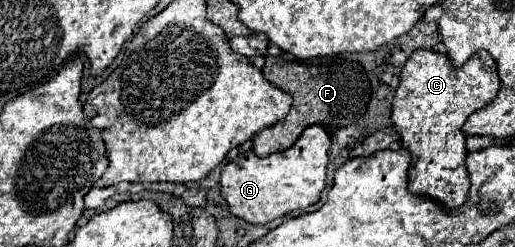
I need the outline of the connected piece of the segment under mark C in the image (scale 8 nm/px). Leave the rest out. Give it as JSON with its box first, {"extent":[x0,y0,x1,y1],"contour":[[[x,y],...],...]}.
{"extent":[391,49,499,209],"contour":[[[417,49],[407,59],[403,73],[401,73],[401,83],[395,91],[391,119],[401,135],[403,147],[411,151],[411,167],[409,167],[409,191],[411,193],[431,197],[449,209],[461,207],[465,203],[471,183],[469,183],[469,175],[465,167],[467,149],[465,149],[465,133],[461,127],[473,111],[485,107],[491,99],[495,99],[497,91],[499,91],[497,65],[487,51],[475,53],[461,67],[453,67],[447,55],[441,55],[429,49]]]}

